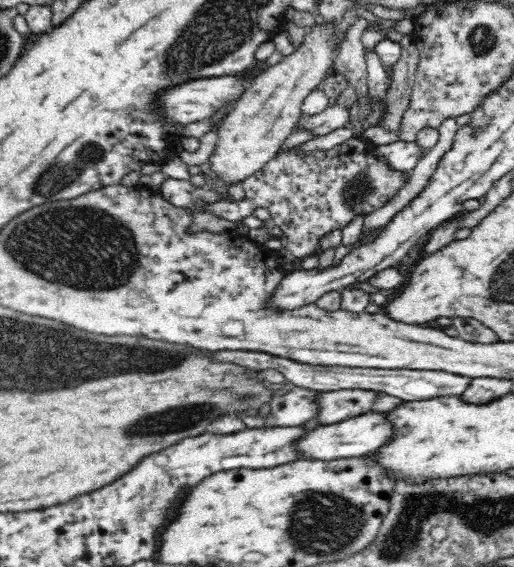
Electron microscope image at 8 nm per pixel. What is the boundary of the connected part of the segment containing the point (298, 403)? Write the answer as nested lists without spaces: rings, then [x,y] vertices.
[[[291,387],[291,391],[282,395],[282,397],[274,397],[270,400],[271,415],[267,419],[256,416],[250,417],[242,413],[244,425],[247,428],[261,427],[298,427],[304,425],[306,421],[314,419],[316,415],[316,400],[319,393],[307,391],[300,387]]]

